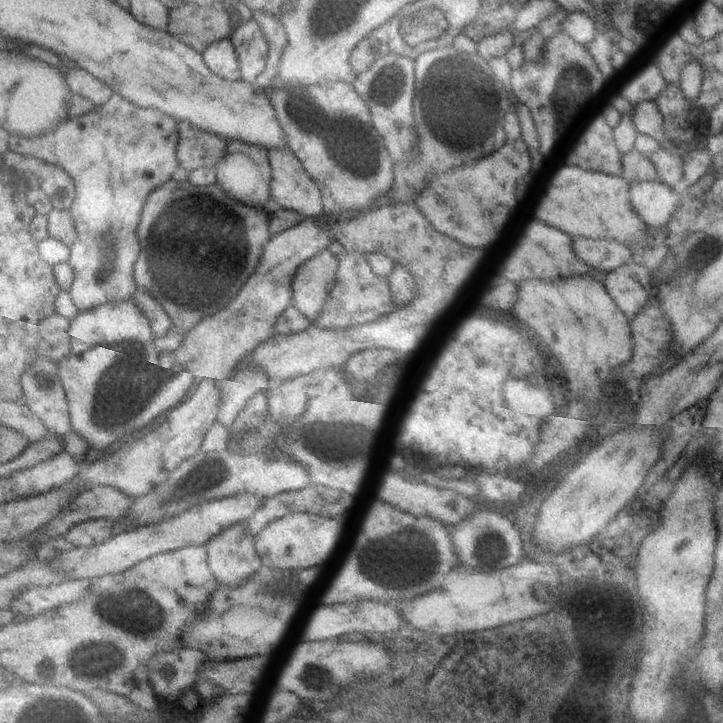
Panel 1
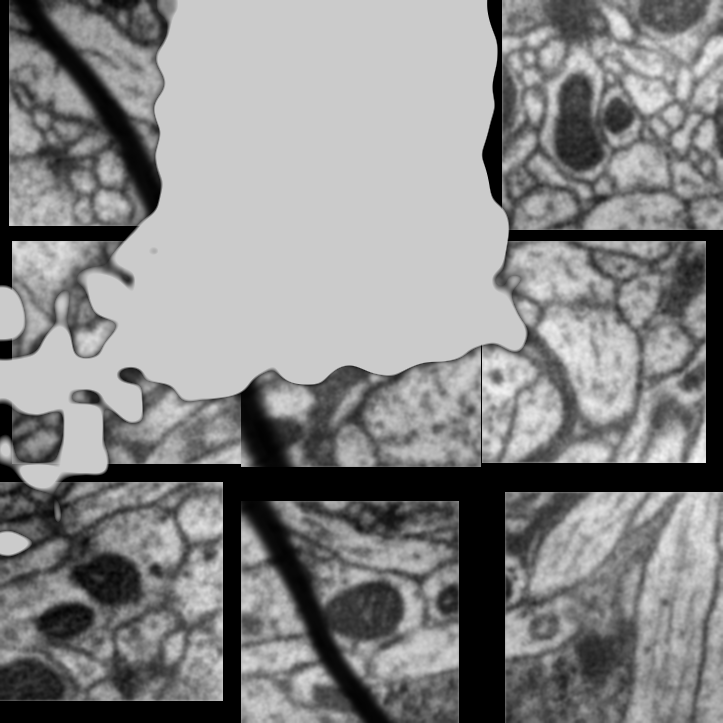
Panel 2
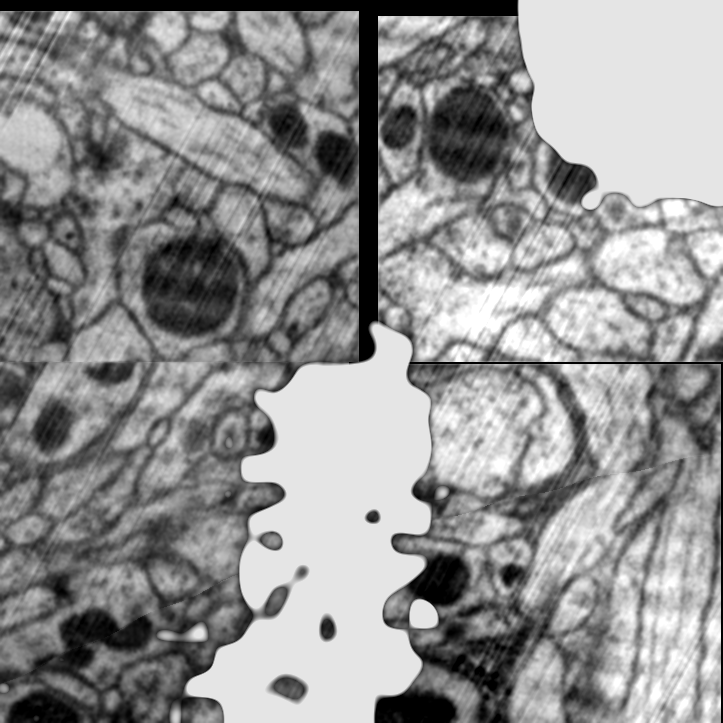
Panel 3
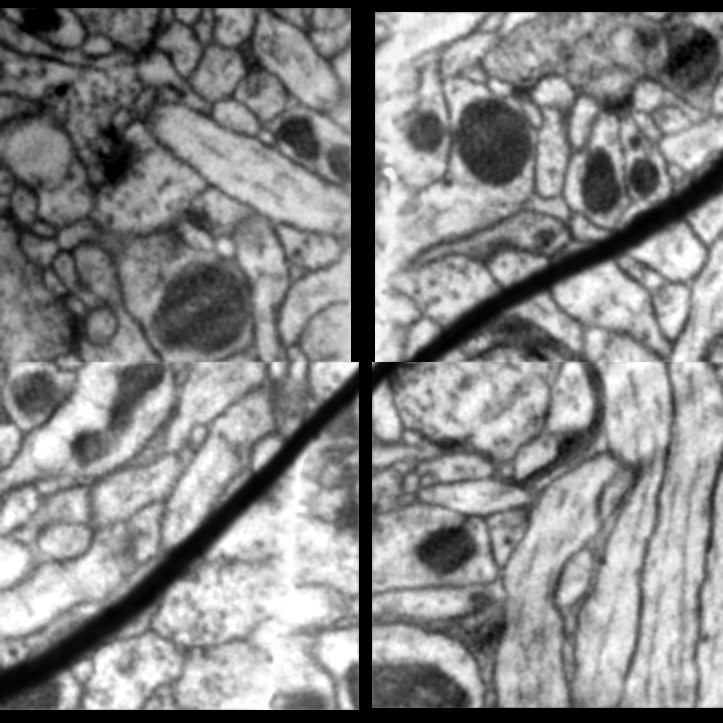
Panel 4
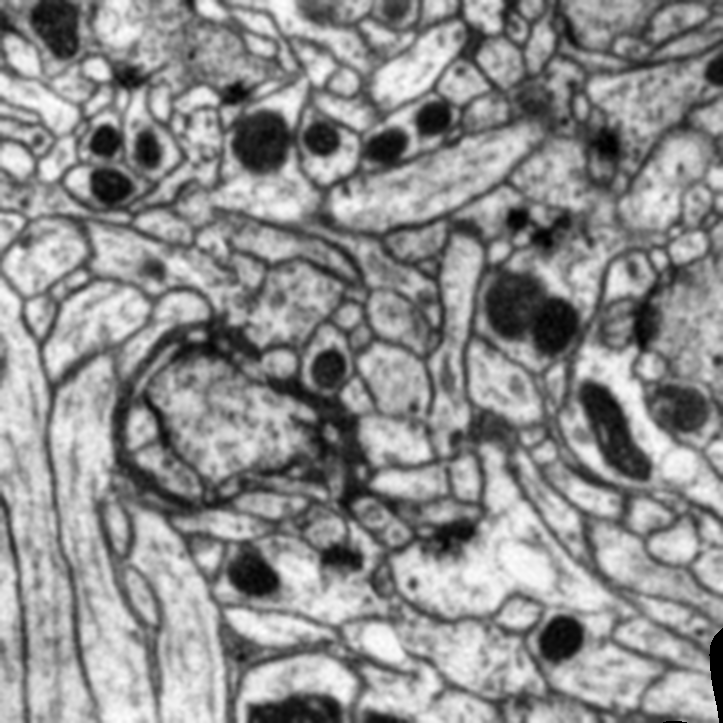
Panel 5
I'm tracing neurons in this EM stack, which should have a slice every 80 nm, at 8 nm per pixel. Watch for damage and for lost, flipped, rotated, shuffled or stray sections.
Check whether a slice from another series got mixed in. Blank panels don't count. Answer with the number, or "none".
none

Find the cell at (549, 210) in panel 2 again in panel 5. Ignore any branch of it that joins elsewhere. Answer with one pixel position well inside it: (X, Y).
(156, 222)

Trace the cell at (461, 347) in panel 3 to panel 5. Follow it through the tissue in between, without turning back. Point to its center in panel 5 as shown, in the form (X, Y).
(279, 364)

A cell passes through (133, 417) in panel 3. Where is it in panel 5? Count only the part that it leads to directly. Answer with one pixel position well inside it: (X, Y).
(494, 386)

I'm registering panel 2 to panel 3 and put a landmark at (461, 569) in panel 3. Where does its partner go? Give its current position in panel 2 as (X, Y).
(403, 604)

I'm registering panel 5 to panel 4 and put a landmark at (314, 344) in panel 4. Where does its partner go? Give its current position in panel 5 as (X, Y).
(416, 326)

